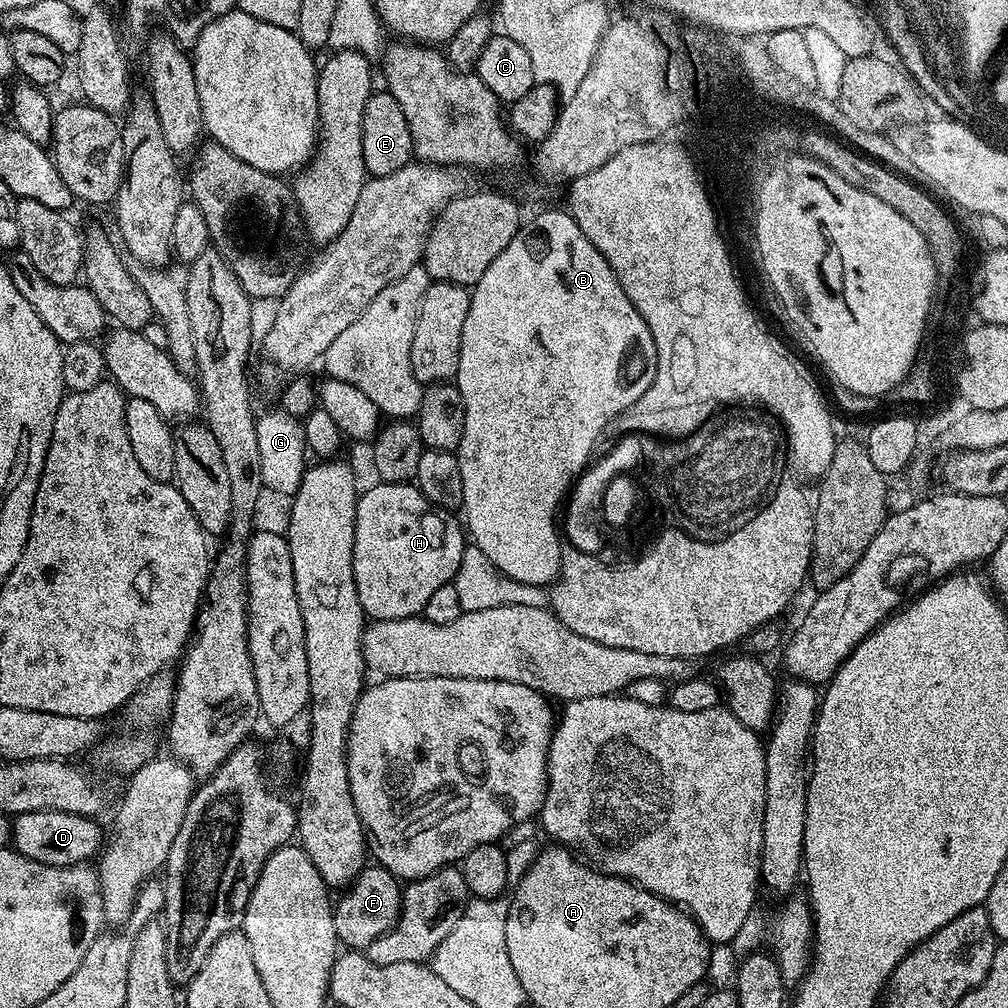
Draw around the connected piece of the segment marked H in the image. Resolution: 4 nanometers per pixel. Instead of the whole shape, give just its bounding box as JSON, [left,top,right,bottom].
[354,482,466,620]

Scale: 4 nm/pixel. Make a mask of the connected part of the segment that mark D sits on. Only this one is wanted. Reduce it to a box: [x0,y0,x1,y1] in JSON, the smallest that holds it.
[11,812,106,868]

